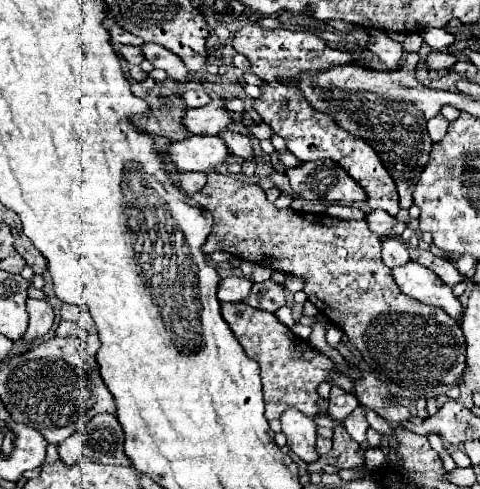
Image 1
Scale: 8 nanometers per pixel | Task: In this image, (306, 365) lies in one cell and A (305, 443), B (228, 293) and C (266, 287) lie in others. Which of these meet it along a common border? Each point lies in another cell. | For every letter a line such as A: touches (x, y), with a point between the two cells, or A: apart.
A: touches (298, 410)
B: touches (233, 302)
C: touches (258, 308)

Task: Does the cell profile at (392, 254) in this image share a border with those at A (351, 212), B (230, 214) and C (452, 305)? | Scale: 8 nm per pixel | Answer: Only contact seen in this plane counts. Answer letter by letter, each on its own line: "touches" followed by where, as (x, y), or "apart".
A: apart
B: touches (381, 256)
C: touches (402, 265)

